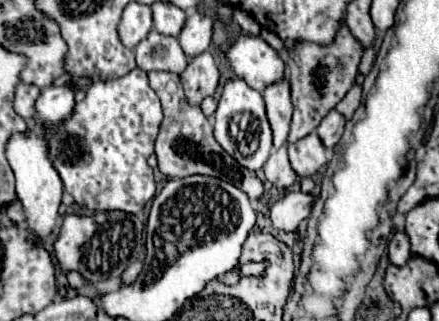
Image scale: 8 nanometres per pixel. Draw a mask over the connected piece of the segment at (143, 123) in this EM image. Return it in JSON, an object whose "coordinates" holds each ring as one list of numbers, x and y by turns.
{"coordinates":[[135,68,121,78,91,84,85,100,77,102,73,116,63,128,53,128,49,140,53,166,75,202,93,212,121,210,139,214,157,192,147,158,155,152,161,120,161,102,149,88,143,70]]}

